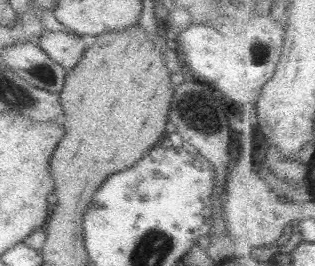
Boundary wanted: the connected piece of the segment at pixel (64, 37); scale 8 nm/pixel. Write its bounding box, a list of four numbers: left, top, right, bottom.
[38,29,85,72]

